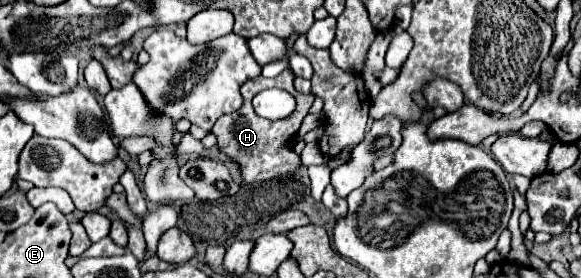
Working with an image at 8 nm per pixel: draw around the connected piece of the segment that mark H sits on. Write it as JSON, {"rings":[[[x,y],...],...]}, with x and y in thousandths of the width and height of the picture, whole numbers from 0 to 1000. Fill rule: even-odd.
{"rings":[[[492,248],[489,263],[482,263],[472,284],[458,284],[458,277],[448,270],[441,284],[423,291],[417,306],[417,349],[420,349],[417,385],[406,406],[382,414],[365,457],[365,478],[375,493],[375,529],[389,558],[396,558],[403,579],[410,579],[410,594],[417,608],[417,637],[420,637],[423,658],[458,651],[458,644],[468,644],[468,637],[478,637],[478,629],[499,629],[516,594],[516,565],[506,543],[499,543],[496,507],[513,478],[516,442],[530,414],[530,392],[534,392],[534,378],[540,363],[540,342],[513,335],[506,320],[506,306],[503,306],[503,284],[506,284],[506,263],[499,248]],[[465,313],[478,313],[478,320],[489,320],[489,327],[506,342],[509,392],[506,392],[506,406],[499,421],[489,421],[489,428],[478,428],[478,435],[465,435],[465,428],[451,428],[451,421],[444,421],[437,406],[437,385],[434,385],[437,342],[454,327],[454,320],[465,320]]]}

